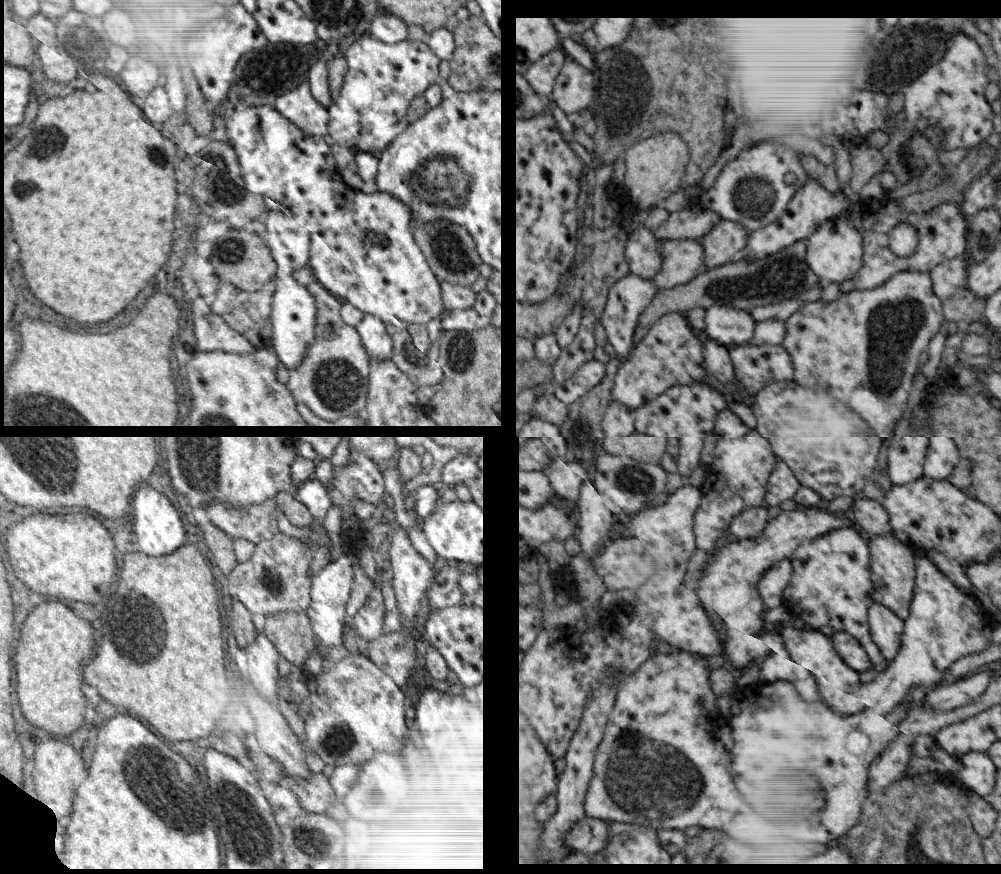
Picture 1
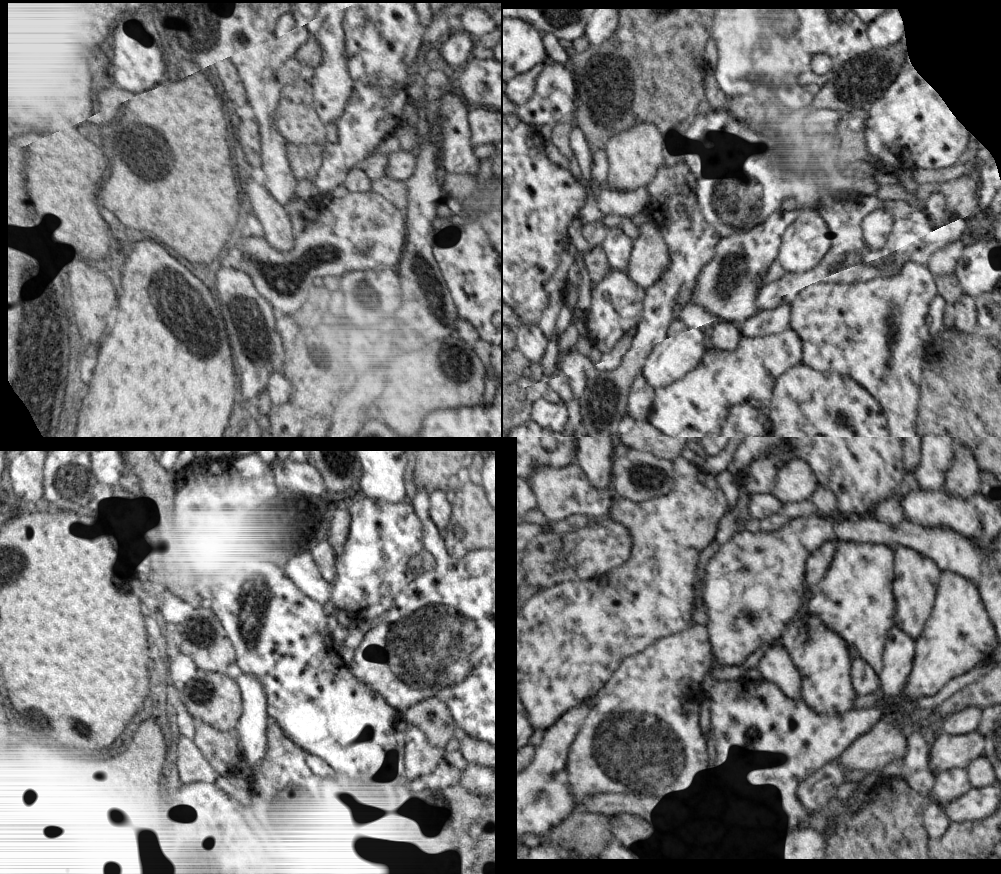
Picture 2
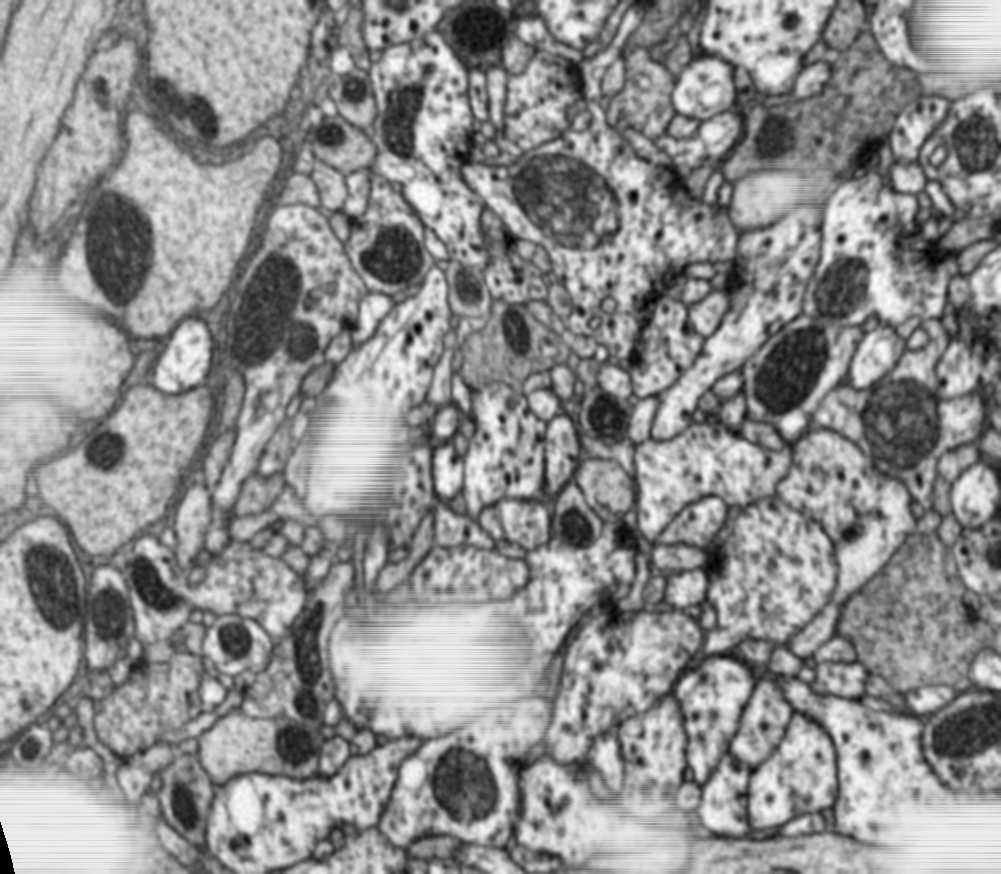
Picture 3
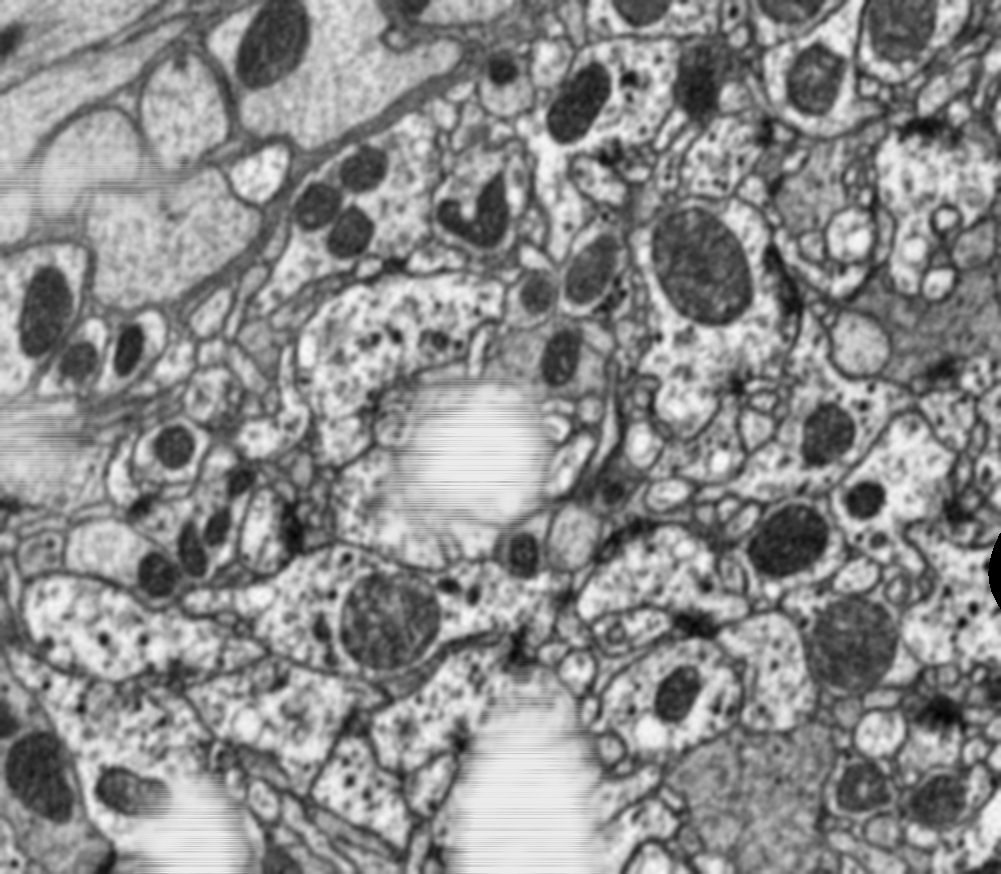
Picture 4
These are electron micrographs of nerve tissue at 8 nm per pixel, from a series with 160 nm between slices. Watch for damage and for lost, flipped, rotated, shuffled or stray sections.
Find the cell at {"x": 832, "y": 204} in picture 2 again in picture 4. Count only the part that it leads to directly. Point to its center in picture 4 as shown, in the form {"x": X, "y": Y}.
{"x": 855, "y": 648}

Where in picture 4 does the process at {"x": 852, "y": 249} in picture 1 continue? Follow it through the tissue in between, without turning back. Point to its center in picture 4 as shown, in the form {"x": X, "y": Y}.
{"x": 859, "y": 575}

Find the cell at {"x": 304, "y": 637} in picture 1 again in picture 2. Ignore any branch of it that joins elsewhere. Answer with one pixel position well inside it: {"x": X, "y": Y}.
{"x": 305, "y": 161}

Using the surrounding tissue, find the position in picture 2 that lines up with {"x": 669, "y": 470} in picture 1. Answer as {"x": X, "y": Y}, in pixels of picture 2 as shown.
{"x": 691, "y": 470}

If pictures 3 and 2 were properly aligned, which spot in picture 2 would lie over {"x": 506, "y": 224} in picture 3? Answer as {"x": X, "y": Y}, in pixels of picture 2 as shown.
{"x": 388, "y": 703}

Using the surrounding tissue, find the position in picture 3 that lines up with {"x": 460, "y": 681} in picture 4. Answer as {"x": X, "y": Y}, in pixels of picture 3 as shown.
{"x": 582, "y": 658}

